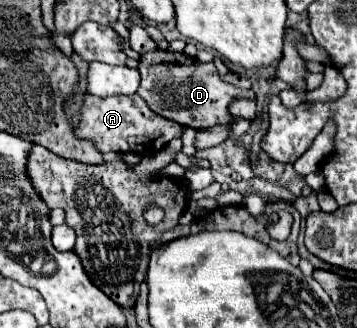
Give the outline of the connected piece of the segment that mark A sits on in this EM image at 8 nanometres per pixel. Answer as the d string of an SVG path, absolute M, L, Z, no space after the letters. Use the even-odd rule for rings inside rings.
M85 94L83 104L81 104L81 116L79 116L79 126L75 128L75 134L81 140L91 140L99 152L133 152L139 156L149 156L151 152L163 150L173 138L183 136L183 126L165 120L161 116L155 116L143 104L139 96L109 96L109 98L99 98Z

